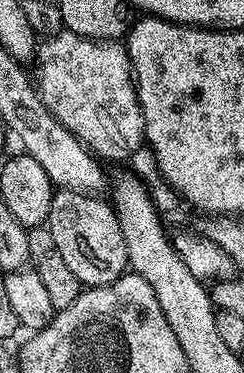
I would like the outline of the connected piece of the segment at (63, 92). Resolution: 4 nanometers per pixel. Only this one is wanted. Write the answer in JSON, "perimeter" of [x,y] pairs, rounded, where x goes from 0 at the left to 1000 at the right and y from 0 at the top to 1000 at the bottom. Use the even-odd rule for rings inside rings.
{"perimeter":[[[262,80],[148,121],[143,233],[193,295],[418,432],[512,429],[594,386],[594,319],[561,271],[545,180],[508,115],[361,107]]]}

